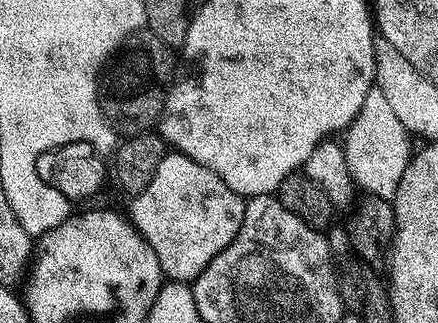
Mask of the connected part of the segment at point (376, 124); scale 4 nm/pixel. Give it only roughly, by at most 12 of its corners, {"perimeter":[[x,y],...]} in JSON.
{"perimeter":[[375,84],[343,141],[355,183],[393,199],[410,135]]}

